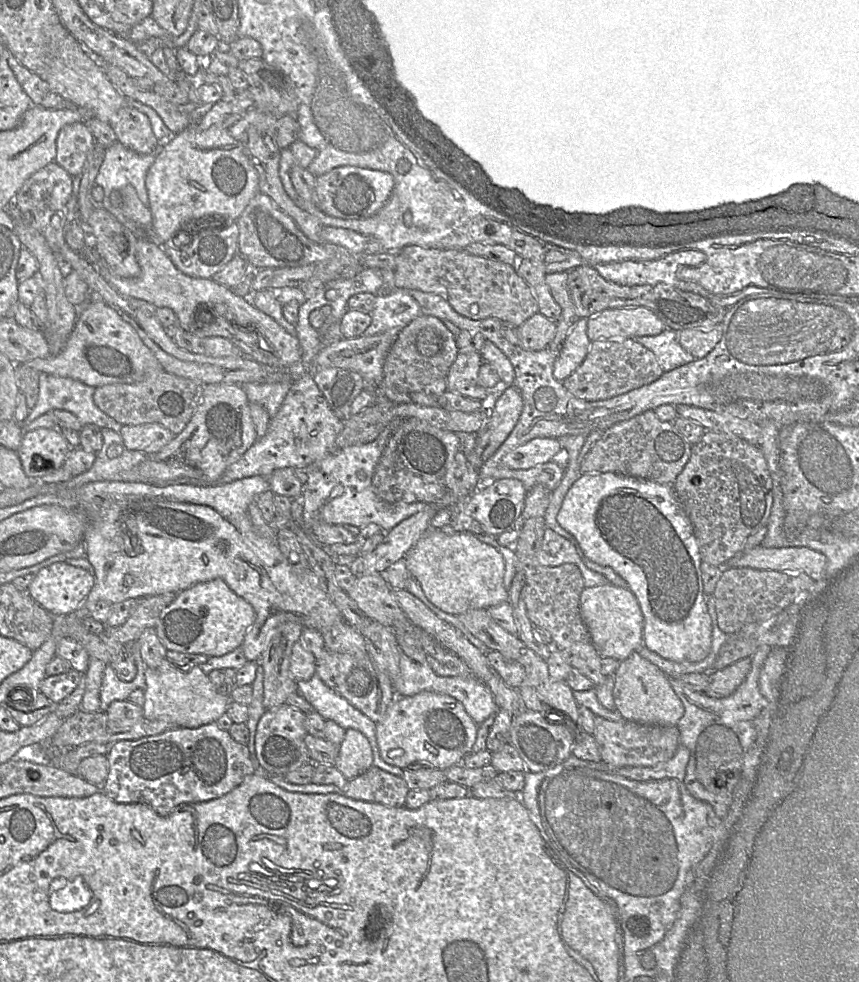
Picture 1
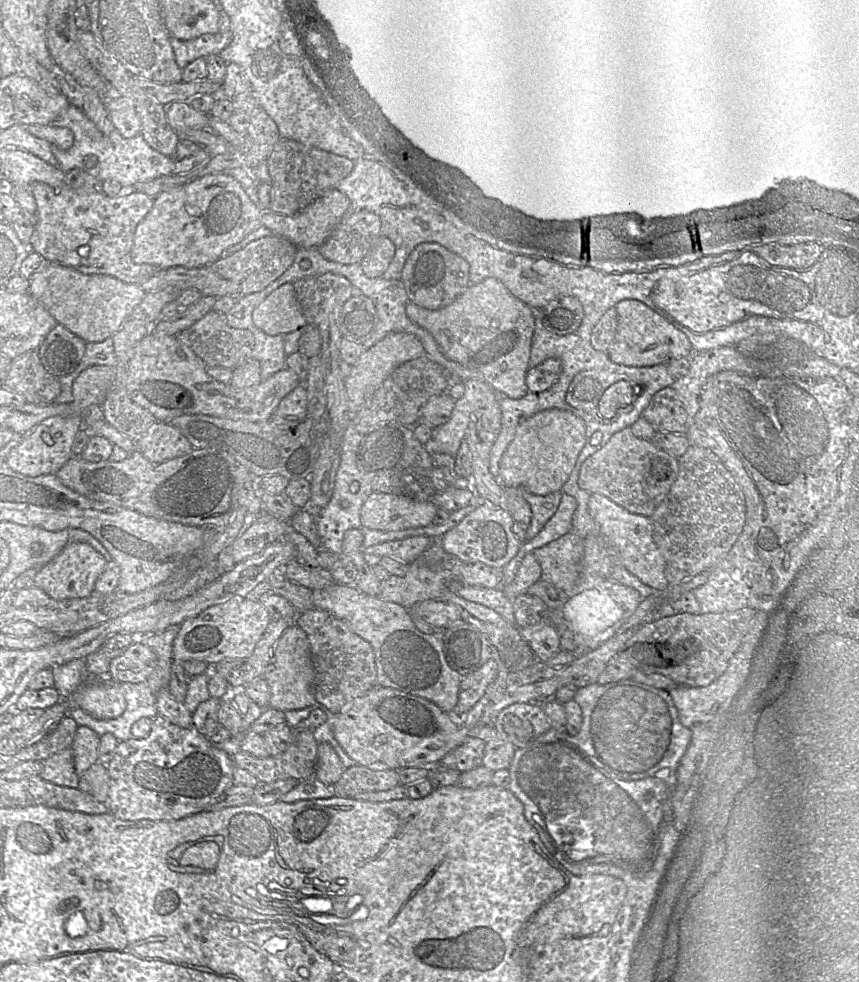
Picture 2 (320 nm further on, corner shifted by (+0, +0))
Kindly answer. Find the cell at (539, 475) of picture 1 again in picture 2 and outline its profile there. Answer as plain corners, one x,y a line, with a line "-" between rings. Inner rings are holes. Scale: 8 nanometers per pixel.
562,491
550,493
545,496
523,492
524,499
530,505
532,519
527,530
526,539
533,539
557,512
562,499

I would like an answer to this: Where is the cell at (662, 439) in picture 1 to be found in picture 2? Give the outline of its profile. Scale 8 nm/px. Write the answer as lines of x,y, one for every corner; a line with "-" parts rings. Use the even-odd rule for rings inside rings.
626,428
613,435
602,449
582,464
578,485
592,494
599,493
607,496
634,514
650,517
670,491
678,472
679,458
657,447
652,441
637,438
631,428

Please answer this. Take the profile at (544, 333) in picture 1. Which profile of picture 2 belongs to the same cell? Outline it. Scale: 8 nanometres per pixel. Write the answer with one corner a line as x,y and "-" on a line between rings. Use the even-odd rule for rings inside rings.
490,277
470,285
444,308
428,310
410,302
406,312
414,324
432,335
447,359
478,373
500,396
518,400
529,393
526,376
535,330
534,312
497,279

